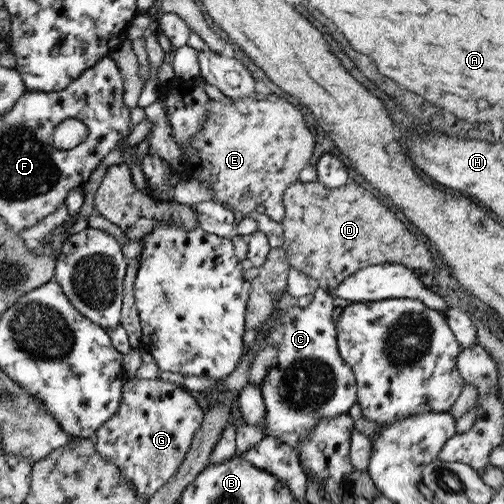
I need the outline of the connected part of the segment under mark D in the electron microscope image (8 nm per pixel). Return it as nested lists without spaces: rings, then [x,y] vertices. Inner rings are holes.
[[[351,180],[343,186],[327,188],[317,181],[295,181],[283,191],[282,203],[283,221],[279,223],[283,229],[284,241],[281,248],[286,252],[289,266],[303,272],[307,277],[314,278],[319,288],[332,291],[356,270],[374,264],[402,264],[417,273],[433,268],[433,260],[427,246],[363,184]]]

